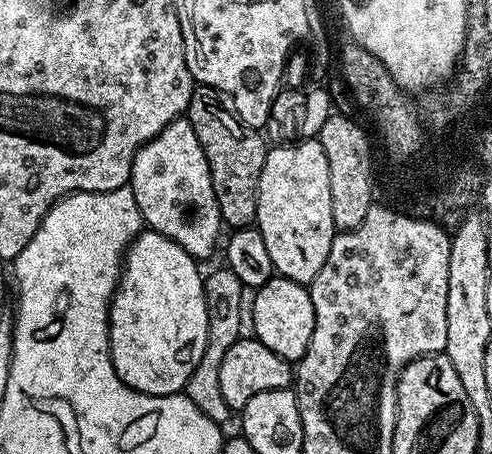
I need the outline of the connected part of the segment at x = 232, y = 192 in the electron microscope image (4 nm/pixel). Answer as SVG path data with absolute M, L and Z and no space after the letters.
M195 84L188 116L192 131L196 131L196 139L200 139L204 159L208 159L212 191L216 191L216 203L220 207L223 226L231 230L251 228L258 220L258 184L268 152L267 138L238 118L231 108L229 97L207 85Z

